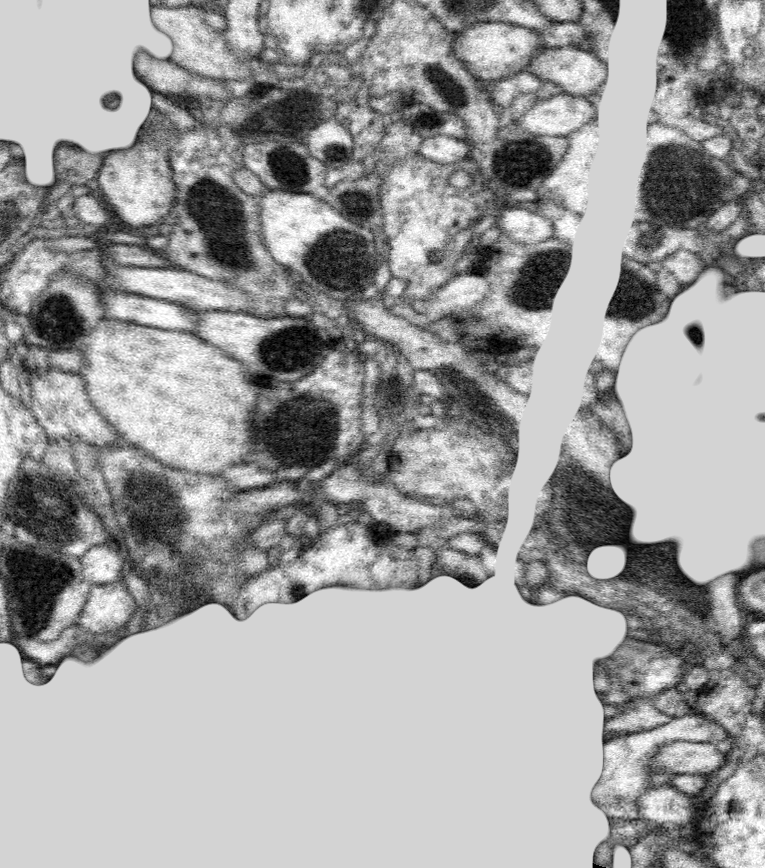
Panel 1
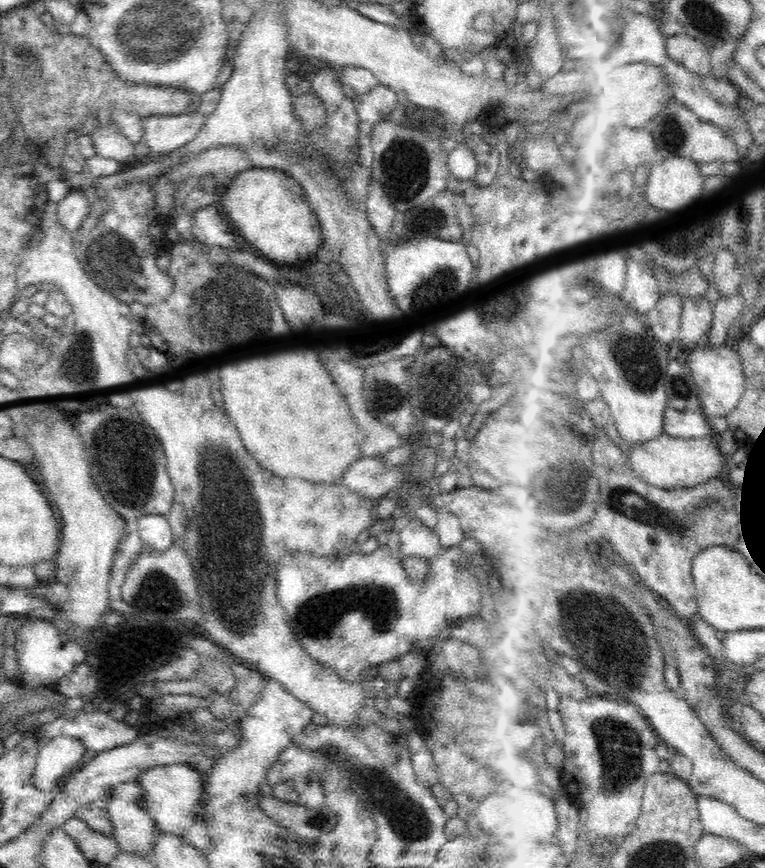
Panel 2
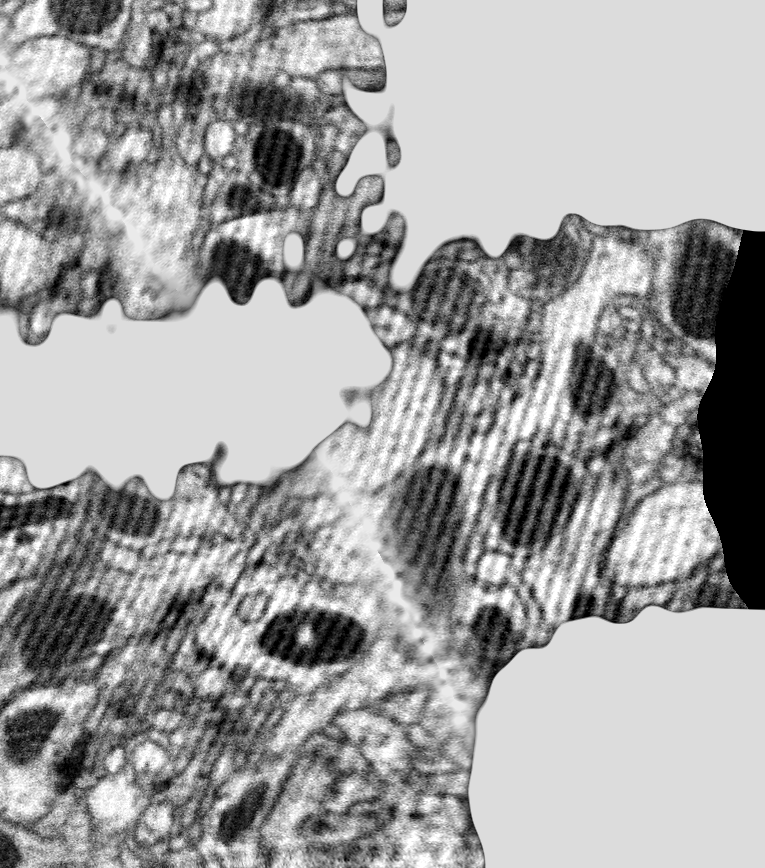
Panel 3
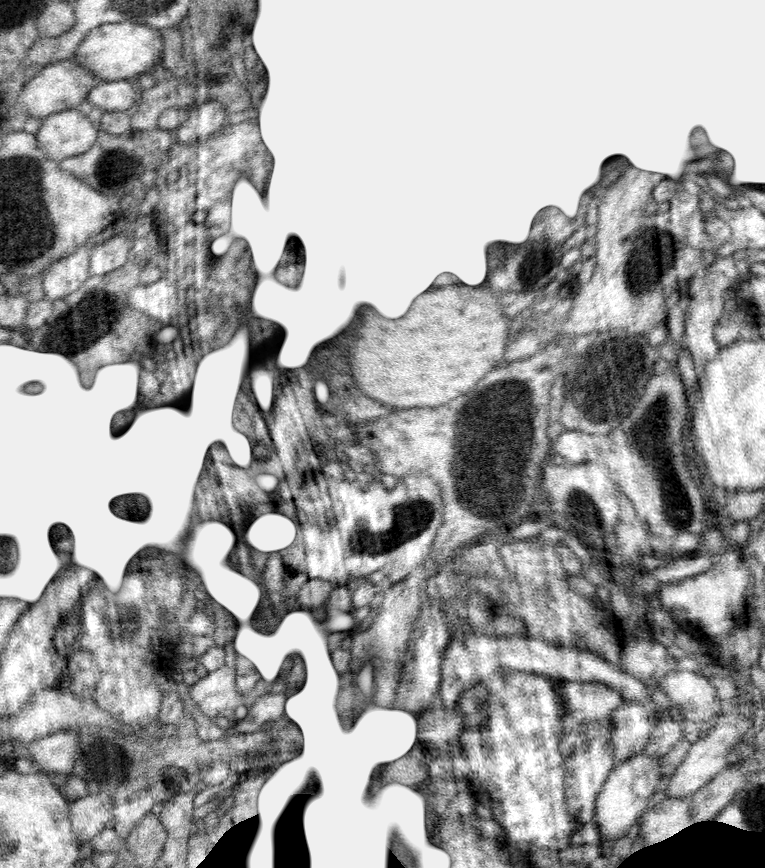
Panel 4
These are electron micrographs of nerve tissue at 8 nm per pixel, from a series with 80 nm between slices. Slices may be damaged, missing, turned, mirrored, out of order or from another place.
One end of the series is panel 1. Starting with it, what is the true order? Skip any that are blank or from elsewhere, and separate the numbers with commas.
1, 4, 3, 2

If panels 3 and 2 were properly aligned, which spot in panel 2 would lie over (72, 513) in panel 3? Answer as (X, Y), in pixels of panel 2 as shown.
(607, 503)

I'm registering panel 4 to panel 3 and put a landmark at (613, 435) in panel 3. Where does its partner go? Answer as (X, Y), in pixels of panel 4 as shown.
(667, 294)

